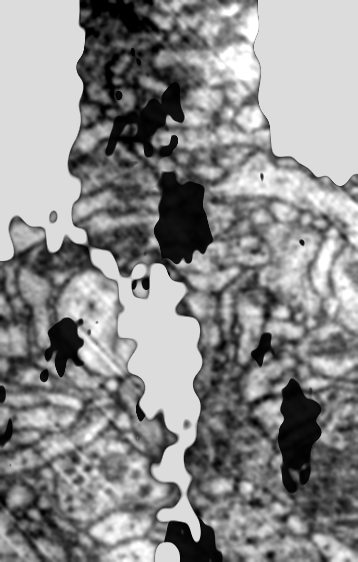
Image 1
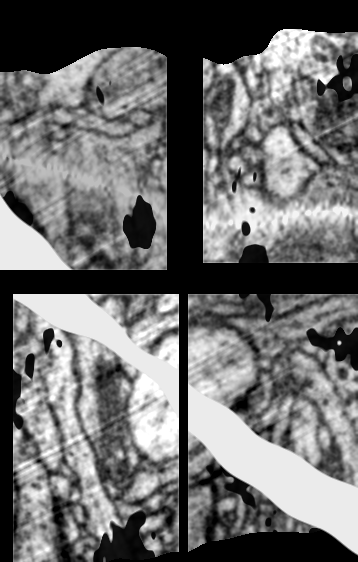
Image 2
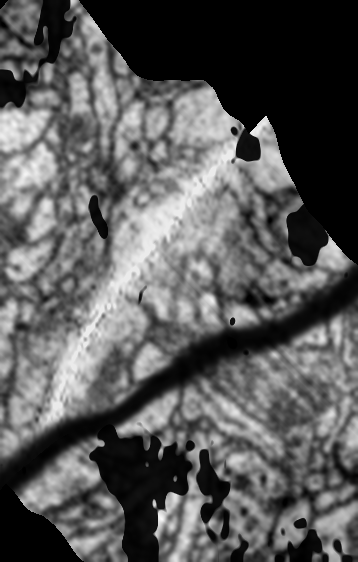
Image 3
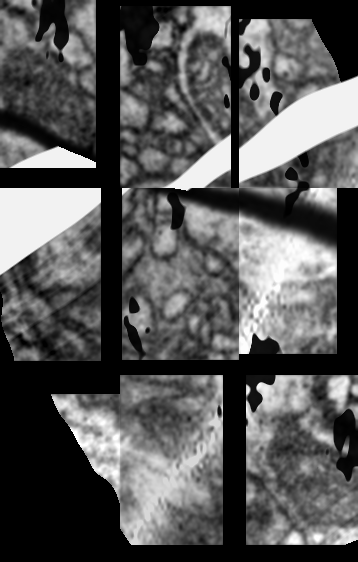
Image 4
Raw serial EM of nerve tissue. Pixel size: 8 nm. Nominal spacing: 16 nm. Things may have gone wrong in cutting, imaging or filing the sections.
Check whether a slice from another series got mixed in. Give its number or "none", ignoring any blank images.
4

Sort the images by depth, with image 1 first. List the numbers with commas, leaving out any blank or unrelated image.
1, 2, 3

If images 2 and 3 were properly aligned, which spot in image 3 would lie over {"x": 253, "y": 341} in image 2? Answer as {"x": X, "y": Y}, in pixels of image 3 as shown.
{"x": 185, "y": 393}

